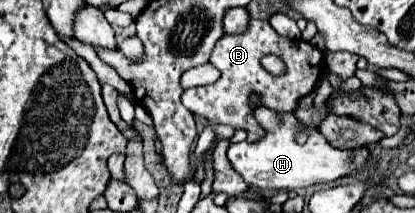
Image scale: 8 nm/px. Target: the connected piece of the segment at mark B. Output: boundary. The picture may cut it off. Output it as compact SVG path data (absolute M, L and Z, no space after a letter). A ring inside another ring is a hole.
M250 19L248 27L240 35L224 35L210 57L210 63L222 71L222 77L204 87L192 87L186 89L182 95L184 107L188 107L192 113L204 117L206 121L218 125L230 125L234 129L244 129L248 133L248 141L256 141L264 135L264 127L256 123L254 117L254 105L250 103L250 95L260 95L264 107L276 111L276 113L288 113L298 107L298 99L310 95L316 89L316 83L324 69L324 57L322 51L318 51L314 45L302 41L302 39L286 39L278 35L268 21ZM266 53L276 53L284 59L288 71L280 77L272 77L260 67L260 59Z

